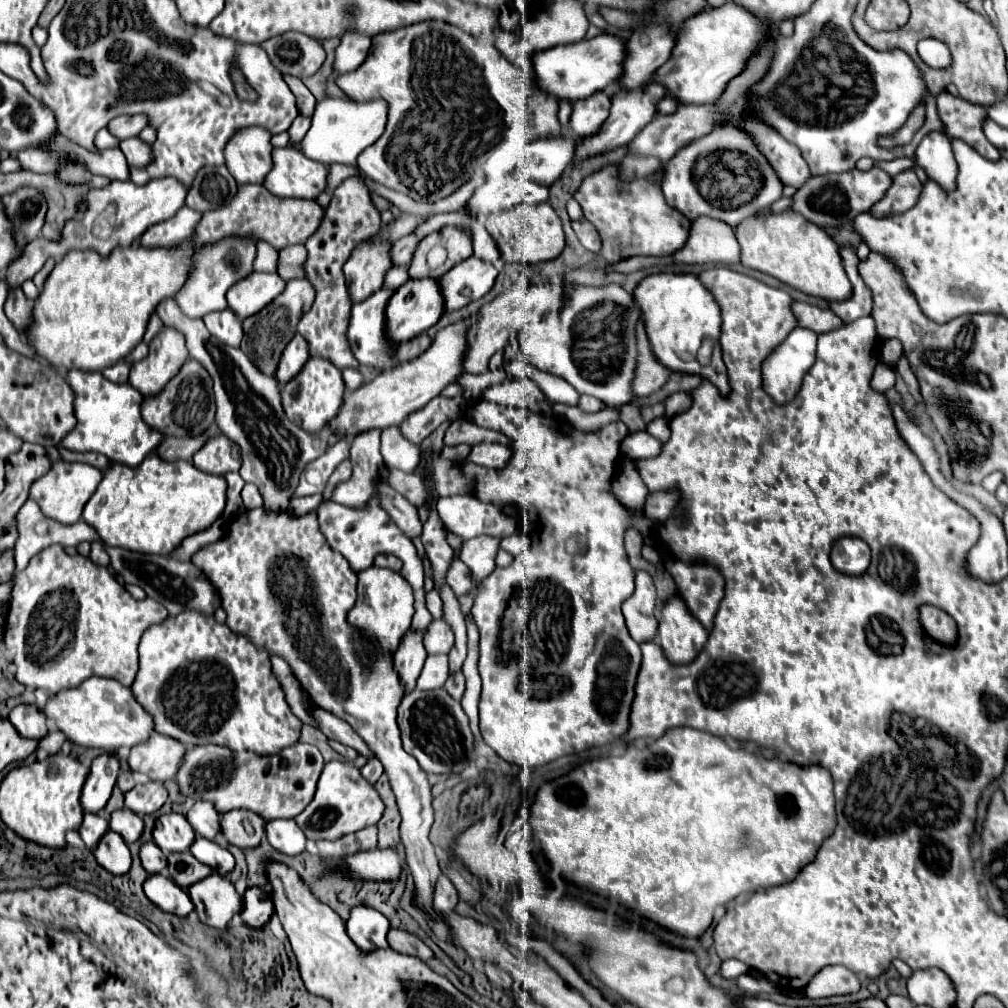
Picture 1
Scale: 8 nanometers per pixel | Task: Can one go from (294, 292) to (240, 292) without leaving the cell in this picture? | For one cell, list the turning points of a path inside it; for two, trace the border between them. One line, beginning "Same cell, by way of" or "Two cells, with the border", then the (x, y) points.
Two cells, with the border (242, 320), (255, 315), (255, 313), (259, 313), (261, 309), (271, 304), (271, 301), (274, 301), (275, 297), (278, 297), (285, 290), (286, 283)

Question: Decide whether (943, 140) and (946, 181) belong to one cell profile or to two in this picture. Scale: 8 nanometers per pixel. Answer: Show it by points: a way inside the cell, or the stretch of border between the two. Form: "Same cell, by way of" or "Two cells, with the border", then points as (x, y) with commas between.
Same cell, by way of (942, 161)

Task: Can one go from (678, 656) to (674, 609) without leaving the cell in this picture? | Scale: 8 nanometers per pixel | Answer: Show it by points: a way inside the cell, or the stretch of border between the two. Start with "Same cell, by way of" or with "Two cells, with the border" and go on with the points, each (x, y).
Same cell, by way of (683, 653), (688, 636)

